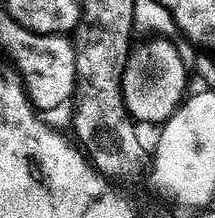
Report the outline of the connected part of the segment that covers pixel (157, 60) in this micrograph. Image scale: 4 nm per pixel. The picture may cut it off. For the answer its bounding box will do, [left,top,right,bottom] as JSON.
[121,36,191,124]

